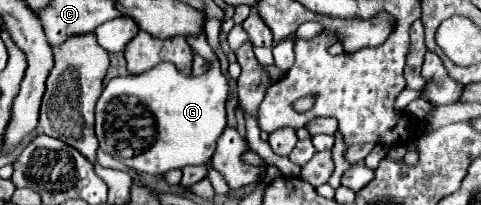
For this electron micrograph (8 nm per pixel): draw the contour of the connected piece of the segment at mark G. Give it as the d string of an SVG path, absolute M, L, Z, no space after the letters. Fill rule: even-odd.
M206 32L186 36L186 42L194 54L204 56L204 60L210 64L208 72L202 76L186 76L172 63L158 64L142 74L112 78L96 103L94 131L100 148L138 172L160 176L168 170L184 168L188 164L204 164L212 158L216 140L226 128L224 106L228 98L228 80L220 70L220 62L206 38ZM105 121L108 122L108 128Z

